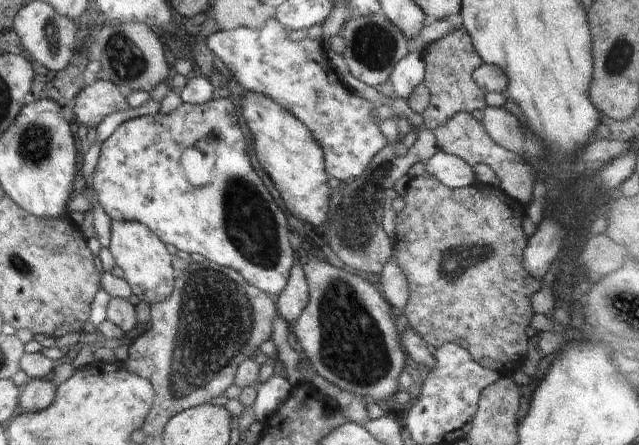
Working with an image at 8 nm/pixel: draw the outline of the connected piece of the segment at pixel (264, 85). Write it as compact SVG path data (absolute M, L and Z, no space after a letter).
M268 18L260 29L238 27L238 29L216 31L207 37L206 45L214 55L220 58L220 61L224 62L244 89L266 94L295 115L312 132L314 139L323 149L328 177L336 177L342 184L359 178L364 170L368 169L376 153L387 144L387 139L381 132L379 121L376 119L375 107L378 105L356 96L338 78L334 67L322 52L321 41L311 38L293 41L290 40L289 35L290 33L280 22L275 18Z

